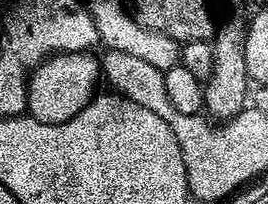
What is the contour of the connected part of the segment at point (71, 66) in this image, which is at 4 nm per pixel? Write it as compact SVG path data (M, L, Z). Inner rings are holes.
M63 51L39 62L26 84L26 106L32 118L41 123L68 121L94 98L98 79L100 83L100 63L92 56L84 51Z

